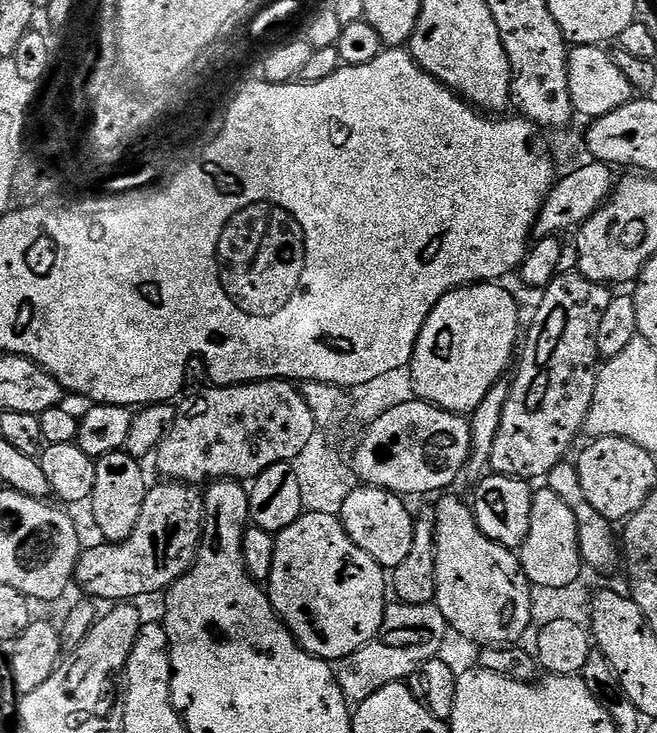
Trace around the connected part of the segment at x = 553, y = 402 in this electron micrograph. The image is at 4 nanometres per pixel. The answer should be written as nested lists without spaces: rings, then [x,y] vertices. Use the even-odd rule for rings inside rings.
[[[578,270],[557,274],[543,289],[541,296],[544,297],[532,316],[532,325],[526,328],[522,355],[515,369],[516,380],[511,381],[506,410],[502,410],[502,426],[498,430],[498,438],[494,438],[490,468],[495,475],[513,476],[529,482],[536,482],[539,476],[540,479],[546,478],[550,470],[554,470],[554,466],[558,466],[569,455],[572,443],[582,436],[588,411],[594,402],[596,374],[602,363],[602,357],[598,354],[598,326],[602,326],[602,318],[609,315],[612,292],[609,285],[594,282]]]

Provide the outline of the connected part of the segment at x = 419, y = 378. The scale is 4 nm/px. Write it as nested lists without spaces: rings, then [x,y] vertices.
[[[493,282],[491,284],[470,284],[466,288],[455,288],[453,292],[447,292],[447,294],[442,297],[438,302],[438,306],[434,306],[430,318],[426,318],[426,322],[422,326],[420,337],[416,343],[416,349],[412,351],[412,359],[410,361],[412,388],[416,391],[413,393],[415,393],[419,399],[425,400],[428,404],[433,404],[439,408],[445,408],[447,412],[470,414],[478,406],[478,402],[482,402],[482,398],[486,398],[486,394],[489,390],[491,390],[499,380],[505,379],[506,373],[504,373],[504,371],[506,371],[508,367],[510,367],[509,369],[513,367],[514,357],[517,355],[518,345],[522,340],[522,324],[520,328],[520,308],[516,305],[515,298],[503,288],[504,286],[503,283]]]

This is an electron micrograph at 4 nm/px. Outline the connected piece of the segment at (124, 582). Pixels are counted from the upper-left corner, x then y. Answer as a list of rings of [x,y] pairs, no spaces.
[[[160,482],[164,484],[153,483],[149,487],[146,494],[146,502],[142,506],[142,518],[138,518],[138,526],[134,526],[134,534],[130,534],[130,538],[126,538],[120,544],[109,544],[107,542],[99,542],[93,548],[85,547],[81,551],[78,562],[76,563],[76,574],[74,577],[75,587],[81,588],[85,597],[91,598],[93,601],[112,600],[108,602],[136,602],[139,596],[152,596],[155,592],[159,594],[167,593],[174,582],[178,582],[178,578],[182,578],[192,568],[192,564],[196,561],[196,552],[200,548],[200,535],[204,532],[204,497],[193,485],[183,482]]]

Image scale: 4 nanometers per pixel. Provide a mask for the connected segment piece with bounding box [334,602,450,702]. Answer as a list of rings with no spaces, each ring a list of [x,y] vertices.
[[[435,602],[422,606],[389,603],[385,607],[384,621],[376,637],[354,654],[335,661],[336,681],[342,694],[350,702],[359,702],[370,698],[370,694],[378,694],[382,686],[407,681],[414,670],[418,670],[418,666],[441,655],[440,647],[447,636],[450,636],[448,623],[446,618],[442,618],[442,610],[438,610]]]

